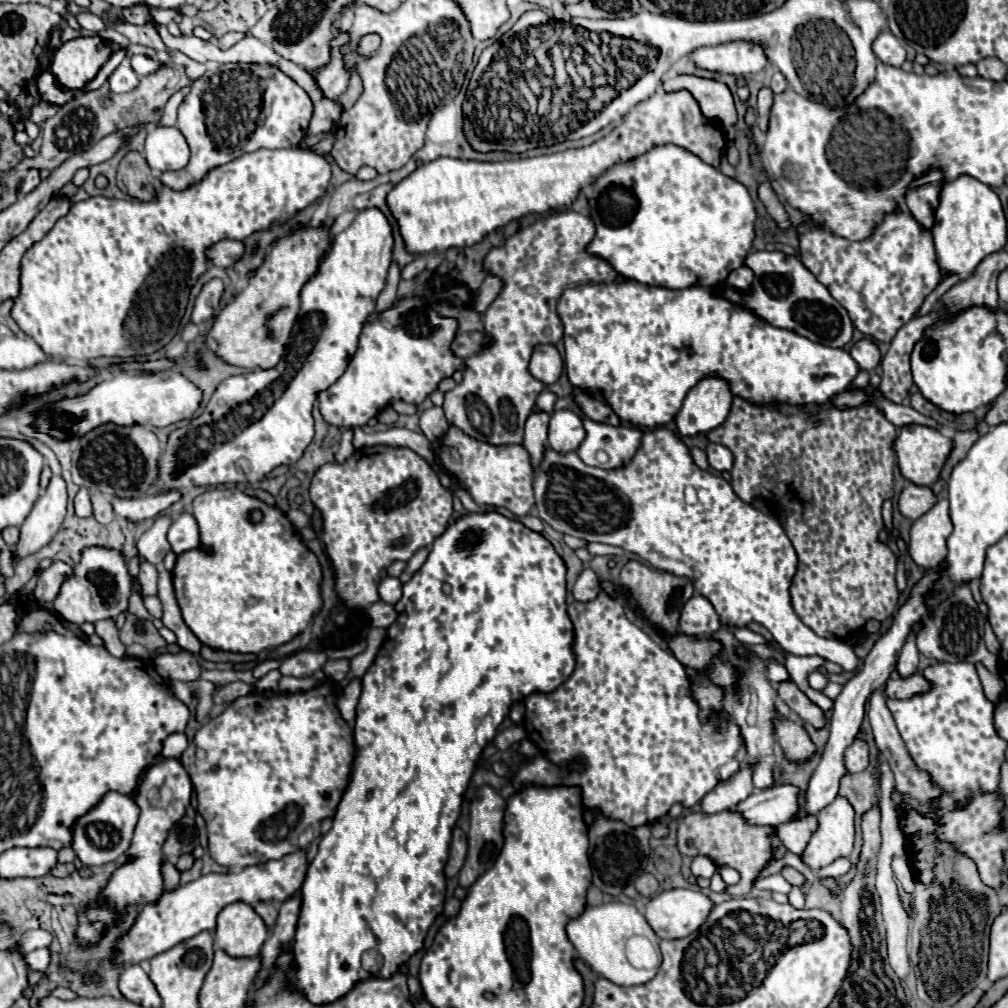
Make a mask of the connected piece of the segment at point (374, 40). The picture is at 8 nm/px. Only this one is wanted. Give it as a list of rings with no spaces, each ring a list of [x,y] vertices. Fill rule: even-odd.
[[[366,35],[364,39],[360,39],[358,51],[360,51],[362,55],[374,55],[378,45],[380,45],[380,37],[378,37],[378,35]]]

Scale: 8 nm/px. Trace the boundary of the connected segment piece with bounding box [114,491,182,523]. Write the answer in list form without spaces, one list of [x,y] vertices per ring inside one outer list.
[[[168,491],[160,495],[150,495],[144,499],[114,499],[114,513],[128,521],[144,521],[154,519],[162,511],[166,511],[172,503],[176,503],[182,495],[178,491]]]

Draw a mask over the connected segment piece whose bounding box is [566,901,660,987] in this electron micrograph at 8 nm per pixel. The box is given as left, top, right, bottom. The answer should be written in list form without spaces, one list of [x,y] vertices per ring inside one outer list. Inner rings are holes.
[[[610,901],[610,903],[602,903],[602,905],[588,905],[582,911],[582,915],[568,921],[566,933],[568,933],[570,943],[576,949],[578,957],[582,961],[586,961],[600,977],[604,977],[604,979],[608,979],[608,981],[612,981],[616,985],[622,985],[622,987],[644,985],[658,973],[658,969],[652,969],[652,971],[634,969],[626,959],[624,945],[634,935],[644,935],[652,943],[660,943],[660,939],[656,937],[656,933],[652,931],[648,921],[644,919],[644,915],[640,915],[638,909],[634,905],[630,905],[630,903]]]

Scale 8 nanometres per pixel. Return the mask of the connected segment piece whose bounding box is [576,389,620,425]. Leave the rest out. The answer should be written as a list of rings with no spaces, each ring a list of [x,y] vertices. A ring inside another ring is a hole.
[[[576,389],[576,403],[580,405],[580,409],[592,419],[592,421],[598,421],[598,423],[606,423],[606,425],[620,425],[620,419],[618,415],[600,399],[594,399],[582,391]]]

